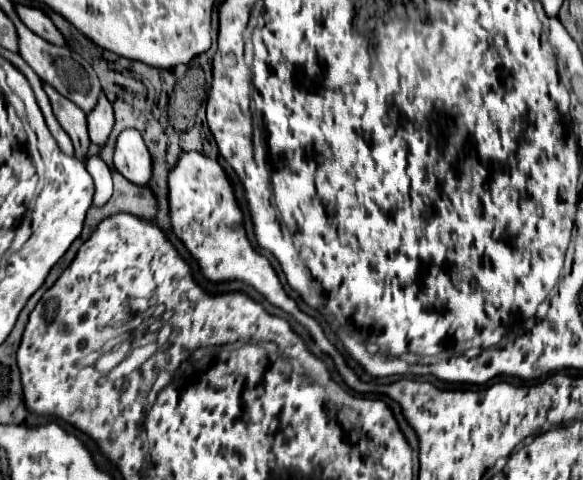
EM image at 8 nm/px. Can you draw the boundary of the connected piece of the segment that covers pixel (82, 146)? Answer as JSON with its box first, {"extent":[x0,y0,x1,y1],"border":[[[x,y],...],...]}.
{"extent":[44,85,90,161],"border":[[[44,85],[44,91],[48,91],[48,97],[52,99],[52,109],[56,111],[56,117],[64,131],[70,135],[74,143],[74,157],[78,161],[86,161],[88,157],[88,147],[90,147],[90,137],[88,137],[88,121],[84,111],[80,111],[70,99],[64,99],[54,87]]]}

